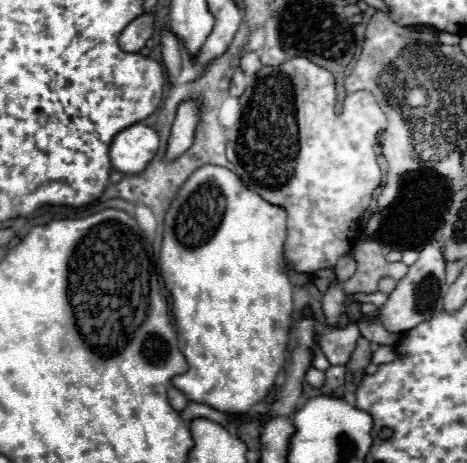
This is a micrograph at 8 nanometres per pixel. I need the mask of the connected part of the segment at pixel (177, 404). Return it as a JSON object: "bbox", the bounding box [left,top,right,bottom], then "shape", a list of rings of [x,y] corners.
{"bbox":[168,387,188,411],"shape":[[[170,387],[170,389],[168,389],[168,401],[170,401],[170,405],[172,405],[176,411],[182,411],[182,409],[186,407],[186,403],[188,403],[188,399],[186,399],[180,391],[176,391],[176,387]]]}

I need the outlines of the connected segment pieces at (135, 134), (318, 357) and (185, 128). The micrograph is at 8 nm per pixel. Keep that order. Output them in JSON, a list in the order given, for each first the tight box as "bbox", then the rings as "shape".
[{"bbox":[110,123,160,175],"shape":[[[144,123],[126,127],[110,145],[112,167],[122,175],[138,175],[152,161],[158,147],[160,139],[152,127]]]},{"bbox":[312,346,330,371],"shape":[[[314,346],[312,349],[312,367],[320,369],[320,371],[326,371],[330,367],[328,359],[324,357],[324,353],[322,353],[322,349],[319,346]]]},{"bbox":[166,101,198,159],"shape":[[[192,101],[180,103],[174,125],[172,125],[172,135],[168,139],[168,153],[166,153],[168,159],[176,159],[192,145],[196,123],[198,123],[196,103],[192,103]]]}]

